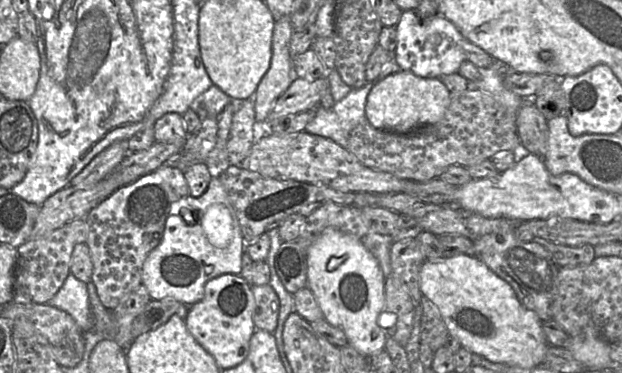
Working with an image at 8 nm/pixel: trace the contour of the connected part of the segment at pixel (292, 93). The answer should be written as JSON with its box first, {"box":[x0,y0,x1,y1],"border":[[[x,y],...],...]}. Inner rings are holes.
{"box":[268,77,328,123],"border":[[[326,77],[313,81],[295,78],[287,90],[275,100],[268,115],[268,123],[282,116],[316,109],[328,85]]]}

